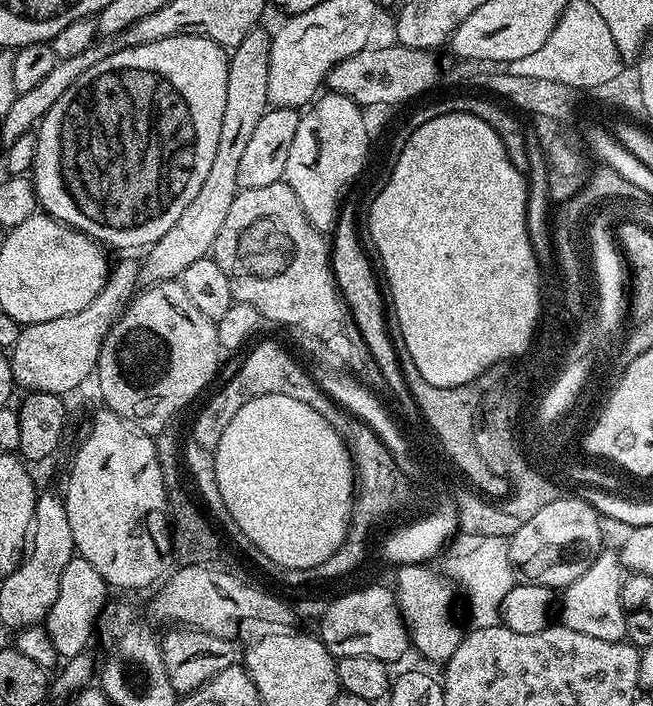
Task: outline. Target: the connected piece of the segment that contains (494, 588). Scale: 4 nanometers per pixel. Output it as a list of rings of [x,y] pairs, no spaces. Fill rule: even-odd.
[[[457,535],[455,539],[447,545],[446,555],[442,565],[447,579],[455,582],[462,591],[468,595],[468,616],[472,619],[470,622],[472,628],[495,628],[500,624],[500,607],[502,598],[510,594],[514,583],[514,569],[510,562],[510,550],[508,549],[508,540],[503,536],[490,538],[489,536],[466,536]]]

